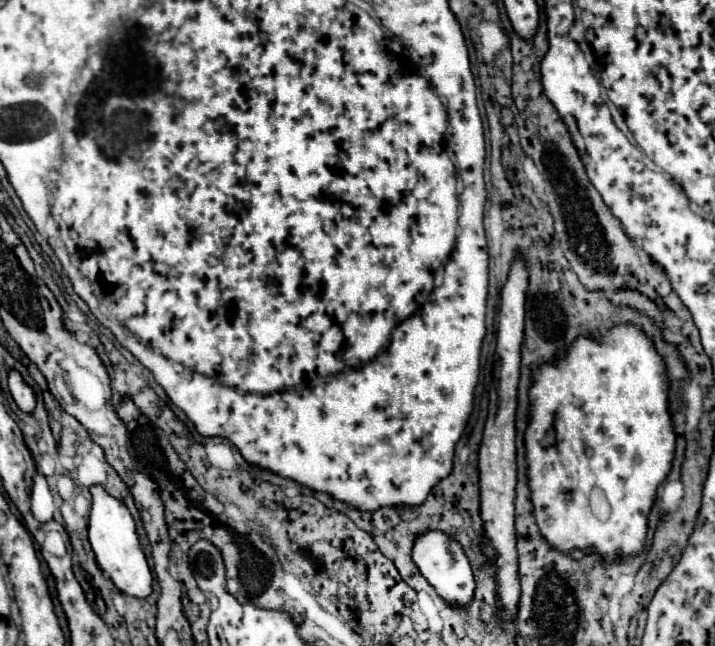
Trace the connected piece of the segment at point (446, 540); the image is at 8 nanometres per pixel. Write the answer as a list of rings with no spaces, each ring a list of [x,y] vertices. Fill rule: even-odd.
[[[425,530],[417,534],[413,546],[413,562],[417,564],[421,574],[429,580],[429,584],[439,592],[439,596],[445,598],[445,602],[457,606],[465,606],[471,602],[475,590],[473,570],[463,546],[449,534],[445,534],[443,530]]]

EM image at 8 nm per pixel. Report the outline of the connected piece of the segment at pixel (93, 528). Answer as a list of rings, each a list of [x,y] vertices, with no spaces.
[[[91,486],[89,492],[93,496],[93,506],[87,524],[87,534],[89,534],[89,544],[95,554],[97,566],[101,568],[103,576],[111,580],[115,588],[119,588],[121,592],[137,598],[147,598],[153,592],[153,572],[141,548],[133,516],[129,514],[127,506],[121,500],[109,496],[103,486]]]

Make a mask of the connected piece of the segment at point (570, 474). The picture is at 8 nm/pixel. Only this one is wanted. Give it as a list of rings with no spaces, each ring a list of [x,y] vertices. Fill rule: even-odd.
[[[621,324],[615,326],[611,330],[605,332],[601,342],[595,342],[593,338],[577,338],[577,342],[573,342],[569,354],[557,362],[557,366],[541,366],[541,370],[537,370],[535,374],[535,382],[533,382],[533,390],[529,390],[529,396],[533,398],[533,414],[529,420],[529,428],[525,432],[525,444],[527,444],[527,466],[529,466],[529,486],[531,486],[531,500],[535,506],[535,518],[539,524],[541,534],[545,534],[545,538],[549,540],[549,544],[557,550],[565,550],[571,552],[573,558],[581,558],[585,552],[597,552],[601,554],[607,562],[619,560],[621,556],[631,556],[631,554],[639,554],[643,550],[643,540],[647,534],[647,514],[651,510],[653,498],[655,498],[655,490],[657,486],[665,480],[665,476],[671,470],[671,458],[673,458],[673,450],[675,450],[675,434],[671,428],[671,418],[669,418],[669,410],[667,410],[667,386],[661,380],[663,374],[663,360],[661,356],[653,350],[653,344],[649,342],[649,338],[631,324]],[[549,416],[553,418],[553,440],[549,446]],[[599,486],[605,496],[607,502],[611,506],[611,516],[607,518],[607,522],[599,520],[593,516],[591,512],[591,490]]]

